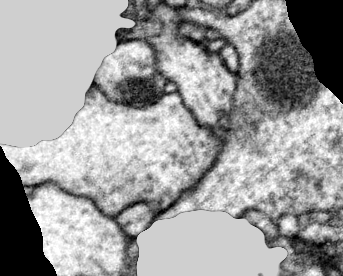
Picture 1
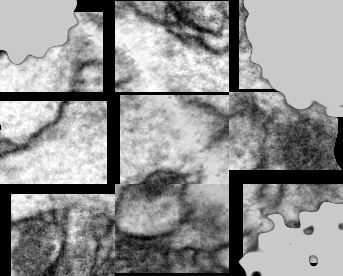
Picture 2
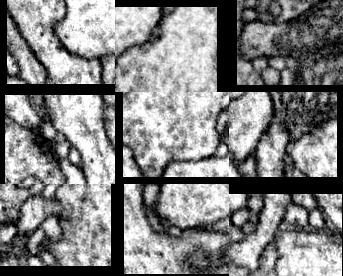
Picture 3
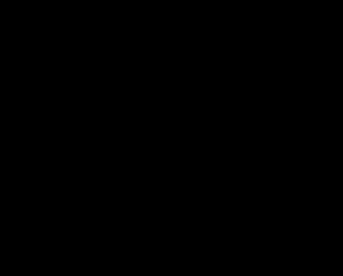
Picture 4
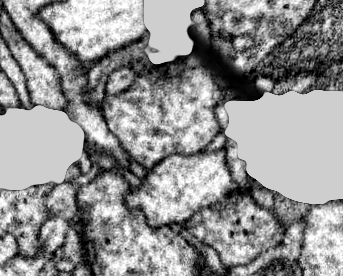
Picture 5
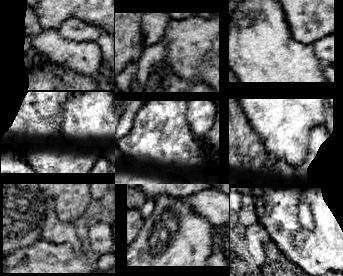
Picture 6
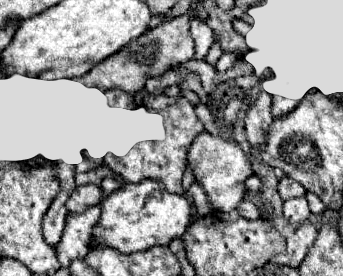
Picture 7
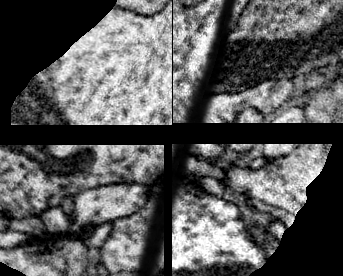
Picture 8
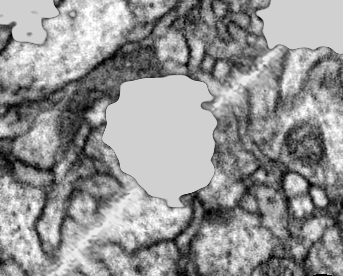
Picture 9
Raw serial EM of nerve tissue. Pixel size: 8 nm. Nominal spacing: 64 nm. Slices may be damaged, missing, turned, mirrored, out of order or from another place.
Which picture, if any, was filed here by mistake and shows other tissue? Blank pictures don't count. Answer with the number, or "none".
8

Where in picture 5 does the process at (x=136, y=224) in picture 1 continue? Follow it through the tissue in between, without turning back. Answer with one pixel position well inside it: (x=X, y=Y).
(x=121, y=80)

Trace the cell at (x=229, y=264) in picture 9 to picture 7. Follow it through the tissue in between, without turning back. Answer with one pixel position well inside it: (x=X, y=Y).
(x=224, y=248)

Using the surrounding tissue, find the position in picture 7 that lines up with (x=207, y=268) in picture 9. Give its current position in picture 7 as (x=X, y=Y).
(x=202, y=273)

